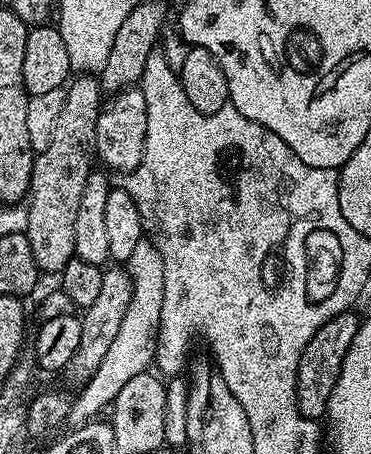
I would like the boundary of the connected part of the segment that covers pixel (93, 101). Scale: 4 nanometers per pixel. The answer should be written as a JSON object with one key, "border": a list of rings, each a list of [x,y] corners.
{"border":[[[94,74],[78,75],[66,84],[65,109],[61,109],[57,130],[53,132],[49,145],[36,154],[31,174],[25,234],[33,257],[43,273],[62,272],[64,265],[75,255],[73,232],[77,226],[77,205],[81,205],[81,192],[85,190],[85,181],[93,169],[95,123],[99,120],[99,102],[105,98],[105,92]]]}

